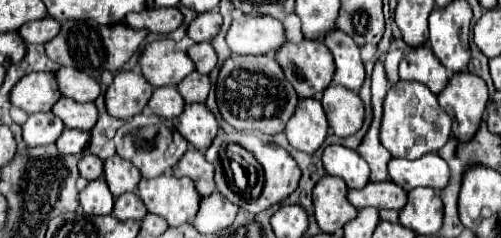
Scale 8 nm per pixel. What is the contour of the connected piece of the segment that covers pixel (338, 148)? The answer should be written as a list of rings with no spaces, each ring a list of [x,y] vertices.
[[[328,145],[322,153],[322,163],[326,173],[342,177],[350,189],[362,189],[368,183],[368,163],[344,145]]]

